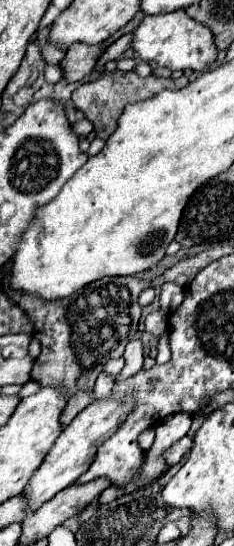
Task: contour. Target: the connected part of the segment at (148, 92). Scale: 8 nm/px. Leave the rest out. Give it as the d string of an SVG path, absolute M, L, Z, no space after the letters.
M110 71L104 73L102 77L98 77L96 81L88 81L82 83L74 93L72 93L72 103L76 109L80 109L84 113L84 117L94 123L94 133L100 139L108 139L108 135L116 129L118 117L122 115L124 107L128 103L136 103L136 101L144 101L150 99L152 95L160 93L162 89L176 89L176 81L172 79L160 79L160 77L138 77L136 73L122 73L122 71Z

